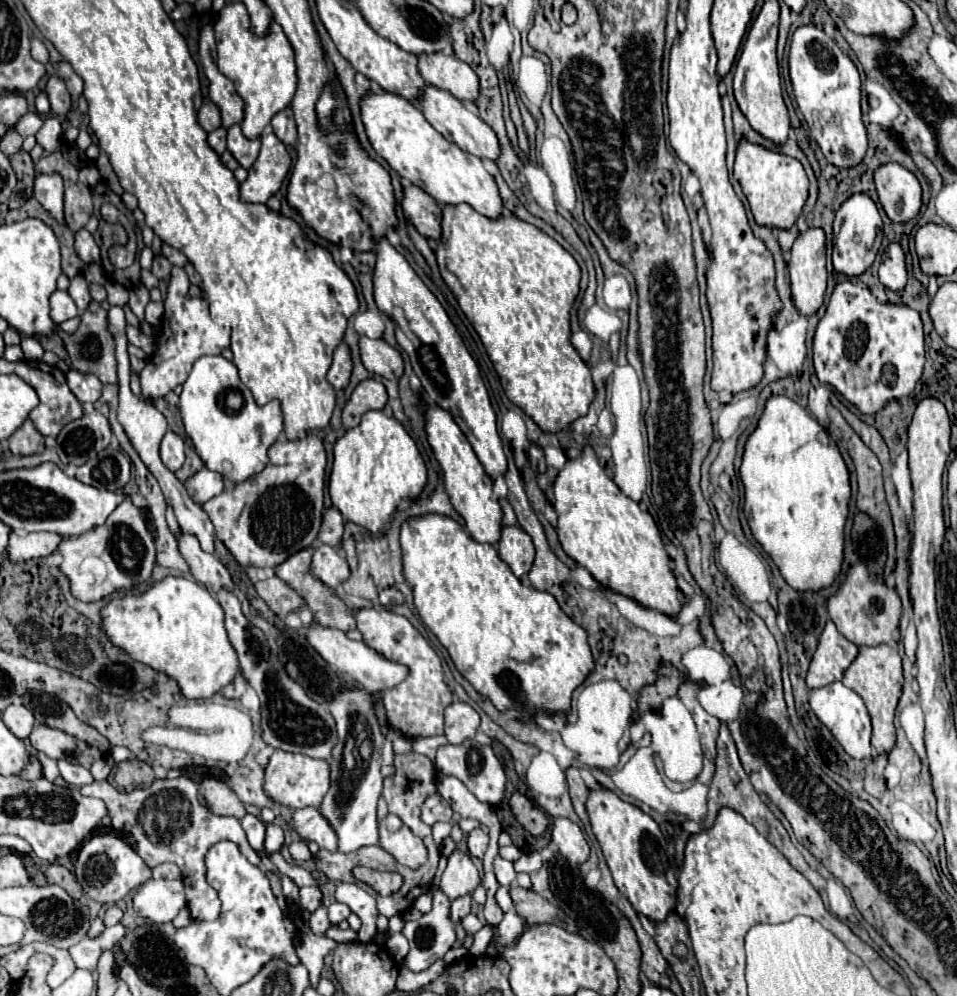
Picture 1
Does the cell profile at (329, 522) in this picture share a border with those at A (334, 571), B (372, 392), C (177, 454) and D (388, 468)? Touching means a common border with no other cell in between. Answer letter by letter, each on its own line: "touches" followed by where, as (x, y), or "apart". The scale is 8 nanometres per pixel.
A: touches (330, 546)
B: apart
C: apart
D: touches (339, 511)

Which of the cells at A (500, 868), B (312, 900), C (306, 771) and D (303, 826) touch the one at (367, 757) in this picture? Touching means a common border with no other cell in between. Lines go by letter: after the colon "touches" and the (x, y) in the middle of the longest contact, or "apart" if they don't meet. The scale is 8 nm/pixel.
A: apart
B: apart
C: touches (329, 783)
D: touches (329, 827)

